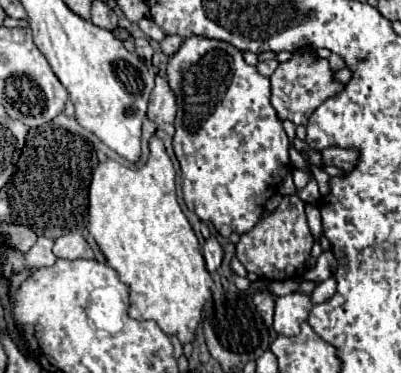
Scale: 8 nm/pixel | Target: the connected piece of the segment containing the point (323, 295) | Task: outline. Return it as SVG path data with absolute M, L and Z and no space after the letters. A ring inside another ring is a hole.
M330 277L328 281L324 281L324 283L320 283L320 299L312 299L314 303L316 301L326 301L330 295L334 295L334 291L336 291L336 280L334 277Z

